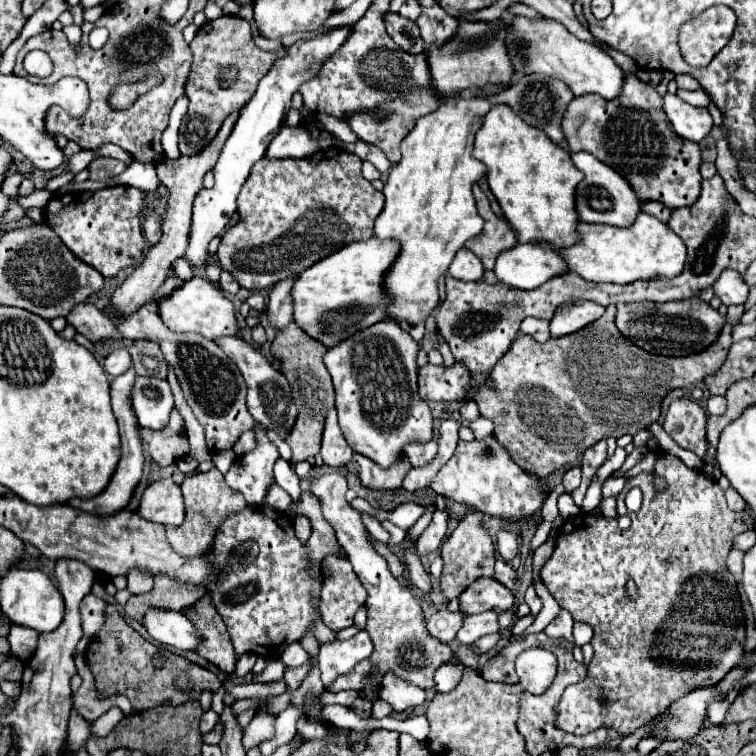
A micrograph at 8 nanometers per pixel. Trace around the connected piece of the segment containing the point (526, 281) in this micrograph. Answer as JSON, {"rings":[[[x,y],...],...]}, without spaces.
{"rings":[[[516,245],[496,259],[494,269],[498,281],[518,289],[536,289],[566,271],[568,265],[556,249],[538,245]]]}

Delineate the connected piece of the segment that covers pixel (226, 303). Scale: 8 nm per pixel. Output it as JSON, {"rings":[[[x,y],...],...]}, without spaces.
{"rings":[[[194,277],[192,281],[188,281],[188,285],[184,285],[184,289],[180,287],[170,297],[166,297],[166,301],[160,305],[160,309],[162,309],[160,317],[166,323],[166,327],[176,333],[194,331],[194,333],[200,333],[202,337],[212,339],[212,341],[218,337],[226,337],[226,335],[242,337],[240,325],[236,321],[234,303],[230,299],[226,299],[220,293],[220,289],[216,289],[208,279]]]}

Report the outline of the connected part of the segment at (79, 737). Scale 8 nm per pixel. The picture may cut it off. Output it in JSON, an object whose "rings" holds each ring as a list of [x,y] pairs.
{"rings":[[[73,708],[71,709],[67,739],[73,752],[78,751],[85,745],[90,736],[90,726]]]}

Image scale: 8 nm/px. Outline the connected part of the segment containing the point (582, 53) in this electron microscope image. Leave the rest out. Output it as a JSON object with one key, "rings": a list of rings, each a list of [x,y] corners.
{"rings":[[[514,17],[514,23],[506,31],[506,49],[516,69],[516,79],[528,73],[544,73],[548,77],[562,79],[576,97],[600,95],[606,101],[620,97],[626,73],[614,63],[614,59],[608,53],[602,53],[600,47],[592,43],[580,41],[578,37],[568,33],[568,29],[558,21],[532,21],[526,17]]]}

